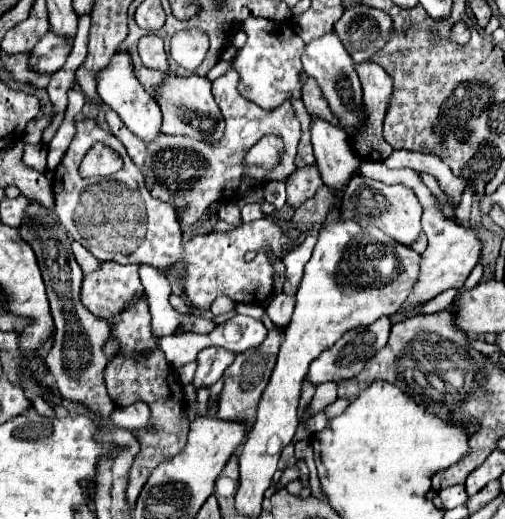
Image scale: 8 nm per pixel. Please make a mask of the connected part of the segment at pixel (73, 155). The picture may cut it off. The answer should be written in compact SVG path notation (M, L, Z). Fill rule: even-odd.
M82 119L76 123L76 135L62 163L54 171L54 199L58 221L66 227L68 235L86 247L98 261L116 261L122 265L146 263L156 269L182 265L186 269L186 297L202 311L208 311L210 303L222 295L234 299L236 303L264 301L272 291L274 269L262 247L270 245L272 253L280 259L286 255L280 249L280 237L284 233L268 219L242 223L240 227L224 233L194 235L192 241L184 241L174 209L150 195L140 169L132 163L124 145L112 133L104 131L94 119ZM98 141L118 151L124 159L124 167L110 177L82 179L78 175L78 165L86 151Z

